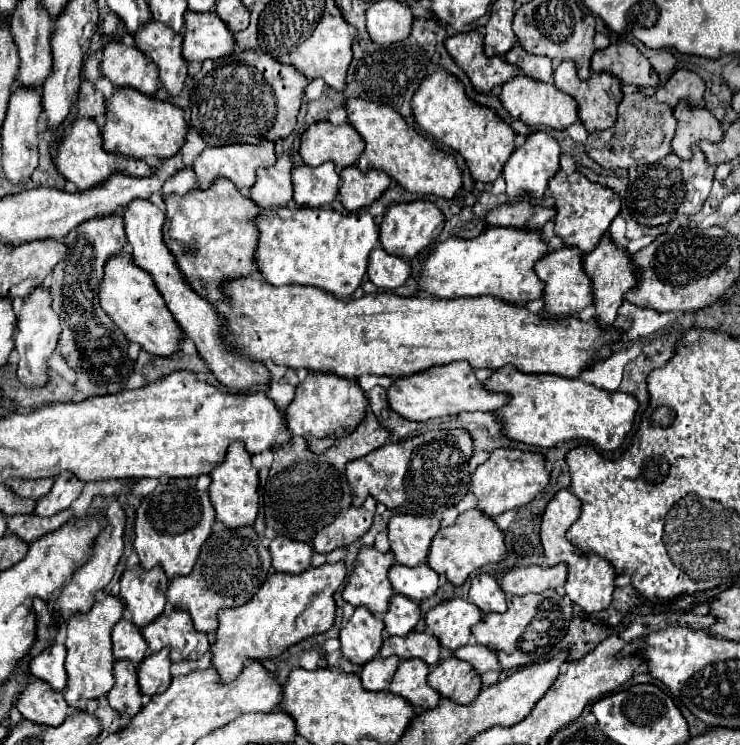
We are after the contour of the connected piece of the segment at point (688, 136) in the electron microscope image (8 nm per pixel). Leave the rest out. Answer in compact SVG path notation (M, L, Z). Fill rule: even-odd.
M679 101L679 105L673 109L673 115L677 119L677 129L671 141L671 149L679 159L689 159L691 145L701 139L711 143L721 141L723 129L705 107L693 107L687 101Z

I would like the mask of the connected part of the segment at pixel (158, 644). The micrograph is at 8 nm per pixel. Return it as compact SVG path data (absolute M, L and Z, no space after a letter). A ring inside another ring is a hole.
M171 609L171 613L159 615L155 621L141 629L149 651L157 653L163 647L171 647L171 661L201 659L209 651L209 641L205 633L195 631L193 621L187 611Z

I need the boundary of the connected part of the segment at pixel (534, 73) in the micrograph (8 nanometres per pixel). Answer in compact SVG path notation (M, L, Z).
M515 45L505 59L519 67L527 77L535 79L535 81L543 81L543 83L553 83L553 61L549 57L539 57L539 55L529 55L525 53L525 49L521 49L519 45Z

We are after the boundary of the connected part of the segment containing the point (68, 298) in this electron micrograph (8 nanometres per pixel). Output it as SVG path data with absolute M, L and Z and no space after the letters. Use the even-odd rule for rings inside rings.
M121 213L99 215L83 221L65 237L65 245L65 257L55 265L47 279L53 295L53 309L57 309L63 327L59 337L61 353L69 367L77 371L75 387L87 397L117 393L125 389L125 381L133 375L133 359L127 355L129 345L123 331L99 305L99 283L105 261L125 245Z

